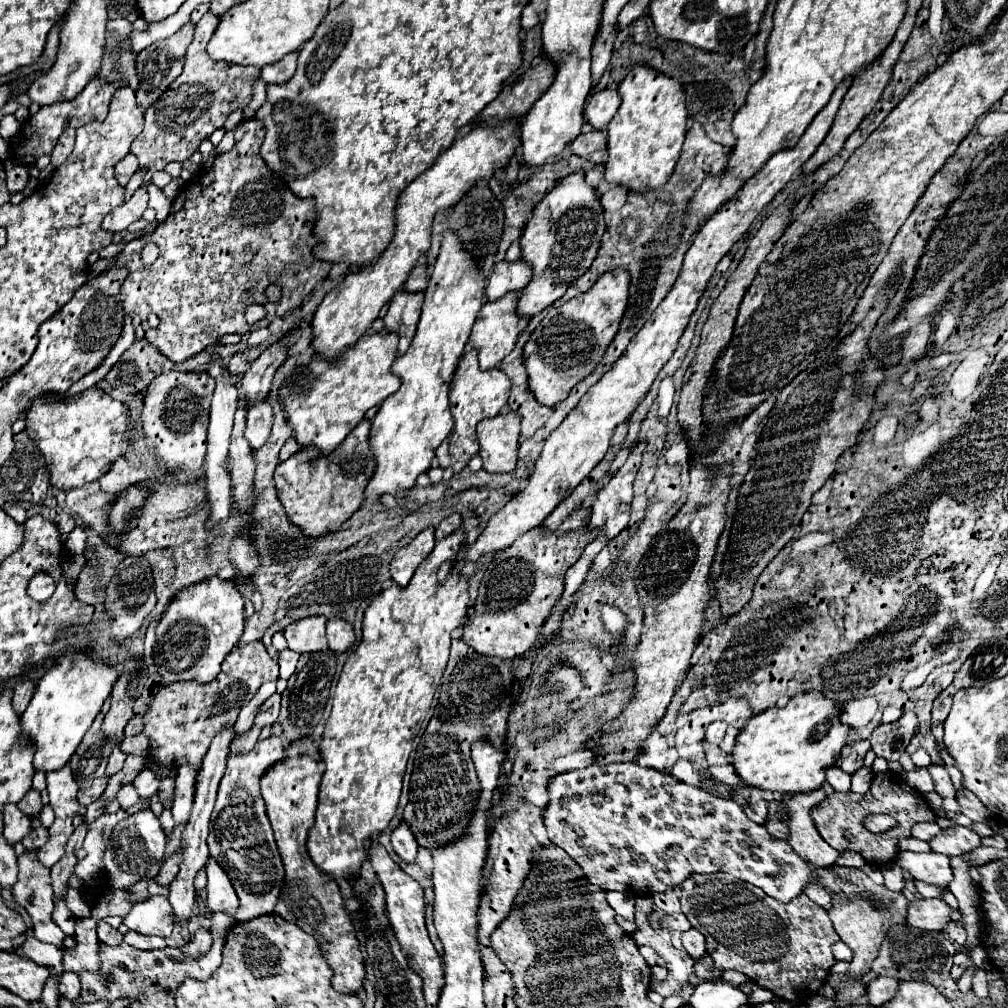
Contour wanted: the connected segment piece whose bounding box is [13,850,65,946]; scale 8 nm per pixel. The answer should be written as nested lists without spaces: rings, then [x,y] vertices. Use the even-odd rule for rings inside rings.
[[[25,850],[19,856],[19,876],[17,876],[17,884],[13,886],[13,900],[27,910],[27,914],[33,920],[33,934],[37,940],[53,944],[53,946],[61,946],[65,934],[61,932],[61,928],[51,920],[51,912],[55,908],[53,902],[53,890],[51,890],[51,876],[49,876],[49,868],[41,866],[41,862],[37,860],[37,852],[29,852]]]

